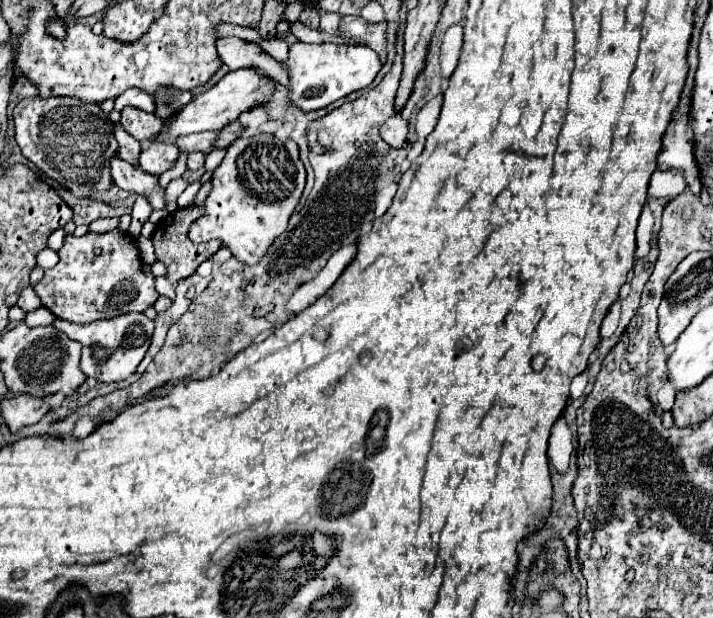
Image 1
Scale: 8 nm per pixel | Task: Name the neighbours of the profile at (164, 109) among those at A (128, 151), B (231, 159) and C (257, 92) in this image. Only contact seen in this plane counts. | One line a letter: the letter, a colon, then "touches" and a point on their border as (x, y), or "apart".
A: apart
B: apart
C: touches (179, 107)

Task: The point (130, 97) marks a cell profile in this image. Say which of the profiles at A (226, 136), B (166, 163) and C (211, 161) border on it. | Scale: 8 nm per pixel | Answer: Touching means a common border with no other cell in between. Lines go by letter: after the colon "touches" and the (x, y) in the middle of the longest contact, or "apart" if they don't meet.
A: apart
B: apart
C: apart

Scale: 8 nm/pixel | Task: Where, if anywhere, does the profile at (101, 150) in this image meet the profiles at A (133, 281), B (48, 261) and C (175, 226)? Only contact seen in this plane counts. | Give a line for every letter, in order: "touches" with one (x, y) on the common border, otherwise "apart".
A: apart
B: apart
C: apart

